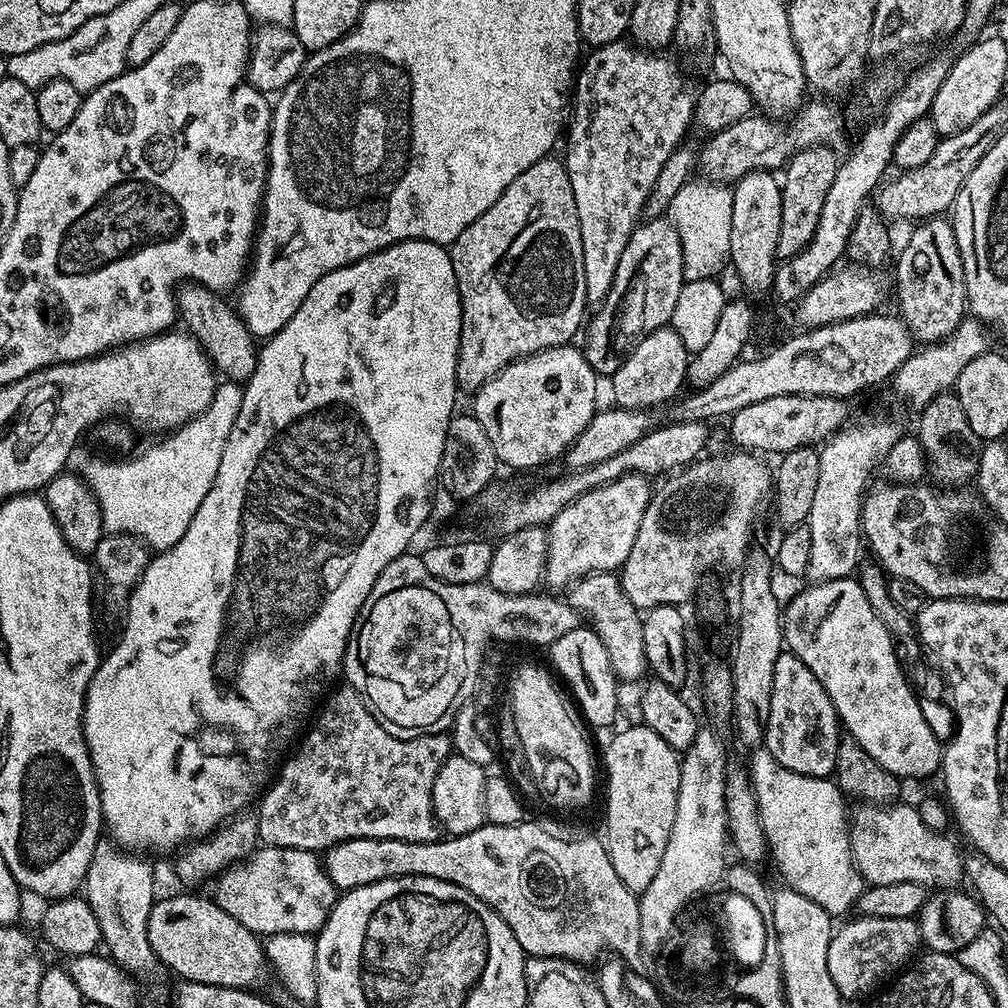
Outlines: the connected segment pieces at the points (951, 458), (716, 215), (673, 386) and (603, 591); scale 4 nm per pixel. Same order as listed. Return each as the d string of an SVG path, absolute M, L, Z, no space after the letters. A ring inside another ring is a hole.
M955 391L940 392L919 413L920 432L918 439L924 447L926 472L937 485L964 486L970 478L975 477L978 463L977 453L972 452L968 444L979 445L981 438L970 430L970 422L966 422L966 414L962 410L962 402L958 402Z
M704 178L688 181L668 206L666 218L678 230L683 244L683 274L686 282L713 279L726 266L733 214L731 189L723 183Z
M671 326L655 328L645 334L633 352L628 353L620 369L610 377L615 407L653 410L659 404L667 405L680 392L679 388L685 387L689 359L686 346L682 346L682 338L678 338Z
M592 572L567 589L566 599L581 617L586 618L592 631L598 634L598 638L602 638L602 646L606 646L606 654L610 658L617 681L643 681L649 666L646 662L646 646L642 646L642 612L632 605L630 598L626 598L619 575Z

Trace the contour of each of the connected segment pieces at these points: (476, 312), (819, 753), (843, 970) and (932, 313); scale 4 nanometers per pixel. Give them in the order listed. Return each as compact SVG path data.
M545 158L534 162L530 170L518 174L518 178L514 178L510 186L506 186L502 198L498 198L498 202L494 202L494 206L490 206L490 210L483 212L477 220L470 222L470 226L466 226L466 230L462 230L462 234L458 234L458 238L450 246L452 265L458 282L458 294L462 302L462 334L456 363L456 386L461 393L475 394L490 377L496 376L507 364L513 364L522 356L529 356L547 348L557 348L563 344L571 345L575 341L572 339L575 338L576 331L578 331L578 336L585 323L584 308L586 309L588 299L586 298L586 278L582 270L582 234L578 226L578 206L574 206L574 190L570 190L570 178L567 170L564 169L563 159L552 159Z
M781 651L778 662L774 662L774 695L770 697L770 718L764 731L763 747L768 748L786 770L831 777L836 770L841 735L840 716L834 710L834 702L830 702L830 694L826 694L818 678L810 674L806 662L792 652Z
M862 915L855 919L849 919L845 928L835 929L828 951L830 978L834 978L834 986L838 986L845 1001L856 1000L859 996L871 997L917 955L916 947L919 949L922 944L920 926L915 919Z
M929 218L917 223L913 228L916 229L913 230L908 245L901 250L900 261L896 264L894 296L896 292L897 298L900 299L898 316L912 333L913 341L925 346L946 339L959 326L966 316L968 295L966 294L966 278L962 270L962 254L958 250L951 219Z

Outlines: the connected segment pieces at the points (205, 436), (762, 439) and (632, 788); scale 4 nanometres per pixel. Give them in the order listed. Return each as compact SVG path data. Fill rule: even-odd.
M221 381L210 406L202 414L167 435L163 444L156 444L123 461L120 488L116 488L120 496L112 496L112 480L108 480L116 468L100 468L102 456L88 452L85 445L72 447L64 463L65 471L73 472L87 482L88 488L98 498L105 533L124 533L124 528L128 528L128 533L141 540L148 536L146 544L158 552L176 545L217 477L222 452L241 410L243 397L243 387L237 381ZM144 472L148 472L148 480L144 480ZM160 508L164 508L164 512L160 512Z
M782 396L767 398L733 413L728 424L728 436L735 447L756 454L783 454L824 442L849 423L847 399L839 396Z
M636 722L633 728L624 728L608 745L604 748L604 764L608 767L608 809L604 812L604 828L608 831L606 835L606 847L608 849L608 857L614 866L614 874L618 874L618 878L622 878L622 882L637 894L646 890L646 886L650 886L654 874L658 874L658 862L662 862L662 854L666 851L666 842L670 838L670 826L674 826L674 810L678 806L678 778L680 777L680 761L681 757L670 746L666 746L666 738L662 738L658 734L654 734L654 730L647 728L643 722Z

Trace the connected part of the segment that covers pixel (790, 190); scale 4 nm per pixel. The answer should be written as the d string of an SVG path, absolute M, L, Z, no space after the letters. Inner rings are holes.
M828 146L803 148L791 157L782 176L782 230L778 242L777 257L796 256L814 238L818 230L818 220L822 214L822 206L826 203L826 194L830 194L830 186L834 183L834 174L838 167L838 156Z

